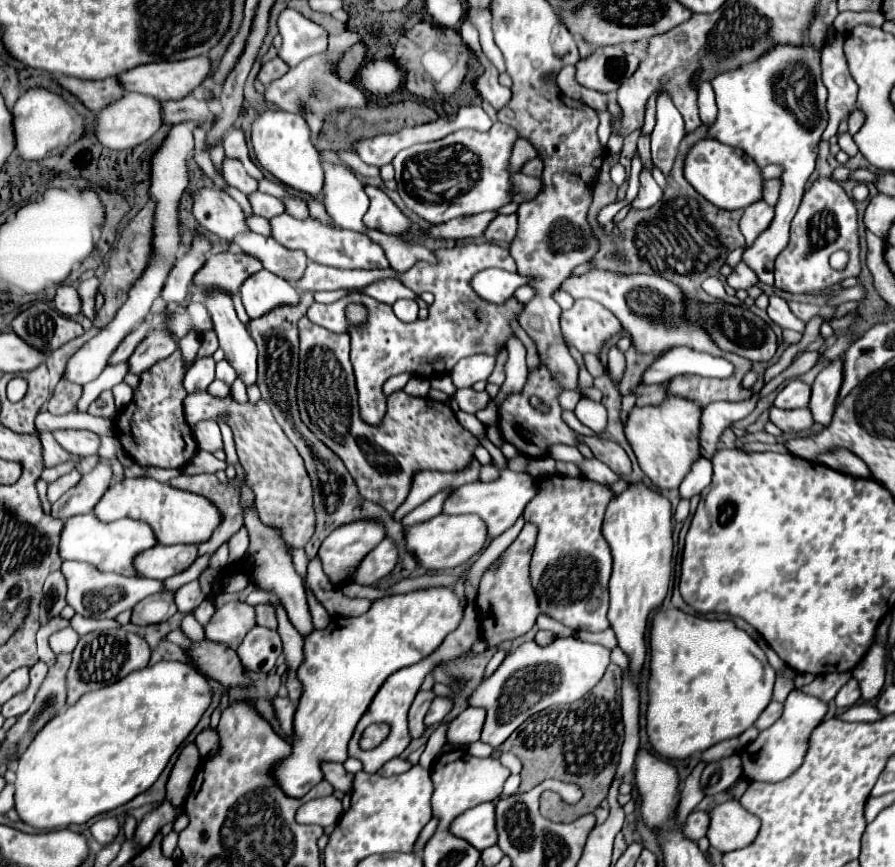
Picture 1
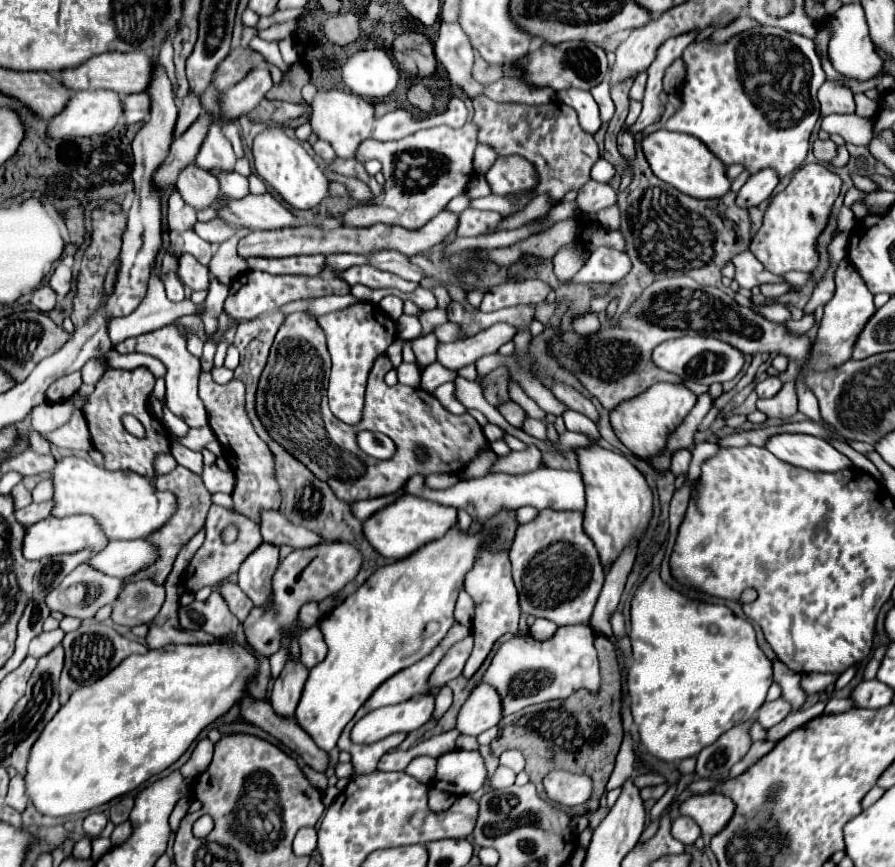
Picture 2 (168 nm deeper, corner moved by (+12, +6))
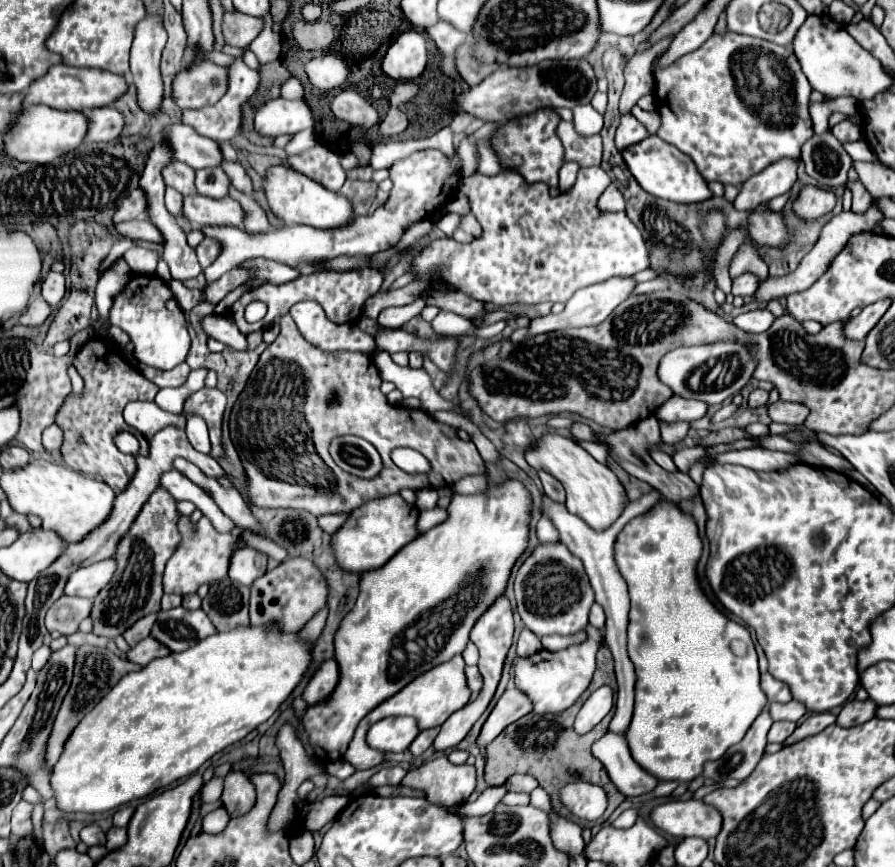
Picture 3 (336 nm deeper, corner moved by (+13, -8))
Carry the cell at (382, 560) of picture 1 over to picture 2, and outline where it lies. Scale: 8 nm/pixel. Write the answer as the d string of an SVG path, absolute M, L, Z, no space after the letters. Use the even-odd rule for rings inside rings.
M325 543L313 545L311 549L295 549L291 551L275 571L275 579L271 581L273 587L273 603L269 607L253 607L247 621L243 623L245 639L251 645L251 649L261 657L271 657L279 647L283 633L291 631L291 625L295 623L299 609L309 603L321 603L329 595L343 589L349 581L355 579L357 571L361 567L361 553L347 545L347 543Z

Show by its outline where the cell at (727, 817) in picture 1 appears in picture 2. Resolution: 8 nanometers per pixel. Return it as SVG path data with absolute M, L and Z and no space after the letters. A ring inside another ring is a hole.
M705 793L705 795L691 795L679 807L681 815L691 817L701 827L703 835L717 835L727 821L731 819L735 805L729 797L719 793Z

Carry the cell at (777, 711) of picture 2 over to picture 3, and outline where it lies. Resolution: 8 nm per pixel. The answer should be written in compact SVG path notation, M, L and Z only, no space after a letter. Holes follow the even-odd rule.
M776 721L776 723L772 723L772 727L770 727L768 741L770 741L770 743L784 743L784 739L786 739L788 735L792 735L794 729L796 729L796 723L792 723L792 721Z

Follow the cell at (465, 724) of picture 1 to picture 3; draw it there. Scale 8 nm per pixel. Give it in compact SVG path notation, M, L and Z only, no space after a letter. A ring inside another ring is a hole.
M510 683L506 687L506 691L502 693L502 697L496 701L494 709L490 711L486 723L480 729L480 735L476 739L476 745L480 751L486 749L486 745L496 739L508 725L512 725L514 721L518 721L520 717L524 717L526 713L532 711L532 703L530 699L526 701L526 695L518 693L516 687Z

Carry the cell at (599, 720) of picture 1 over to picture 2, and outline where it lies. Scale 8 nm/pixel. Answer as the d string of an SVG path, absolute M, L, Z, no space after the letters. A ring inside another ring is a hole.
M605 635L595 637L595 649L599 653L601 675L605 683L599 695L589 695L587 689L575 691L565 701L545 701L539 705L525 707L513 715L503 717L505 721L501 735L491 743L491 753L499 757L507 749L517 749L525 755L529 777L539 785L541 779L551 769L565 769L571 773L587 773L595 781L593 797L587 805L567 809L569 815L581 815L587 811L595 811L599 807L599 799L605 793L605 785L613 773L615 757L623 741L623 725L621 725L621 671L613 643Z

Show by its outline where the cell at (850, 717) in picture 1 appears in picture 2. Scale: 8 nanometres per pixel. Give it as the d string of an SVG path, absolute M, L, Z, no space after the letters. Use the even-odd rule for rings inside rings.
M831 699L825 705L825 713L843 713L847 709L853 709L853 701L849 699Z

